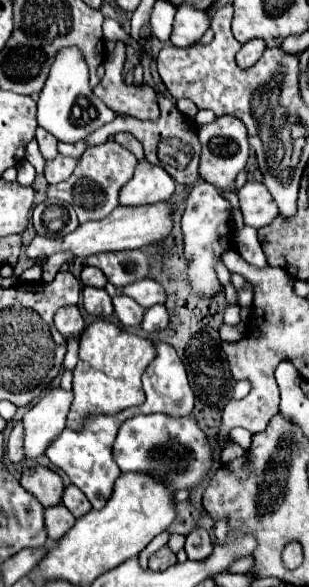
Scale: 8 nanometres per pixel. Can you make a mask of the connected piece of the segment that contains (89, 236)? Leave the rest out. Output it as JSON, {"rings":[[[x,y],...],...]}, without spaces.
{"rings":[[[156,203],[156,205],[142,205],[142,207],[116,207],[108,217],[100,221],[88,221],[80,225],[76,231],[64,237],[40,237],[36,235],[32,243],[26,247],[26,255],[30,259],[44,259],[52,253],[70,249],[76,257],[86,259],[88,255],[102,253],[102,251],[124,251],[124,249],[140,249],[148,243],[156,243],[162,237],[170,235],[172,231],[172,209],[170,203]]]}

